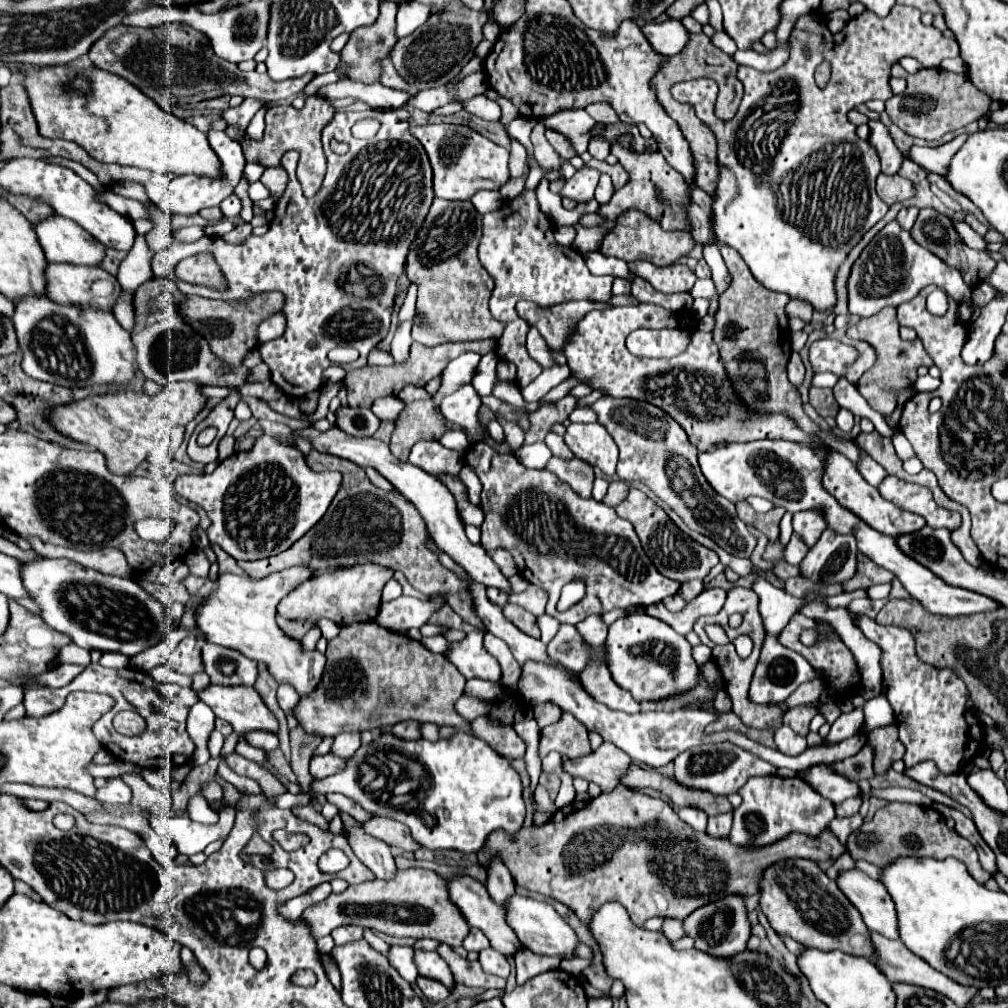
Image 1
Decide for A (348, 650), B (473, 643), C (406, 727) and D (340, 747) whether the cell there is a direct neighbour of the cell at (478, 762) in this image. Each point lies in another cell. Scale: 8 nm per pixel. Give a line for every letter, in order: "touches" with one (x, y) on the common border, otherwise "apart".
A: touches (465, 733)
B: apart
C: touches (403, 738)
D: touches (354, 751)

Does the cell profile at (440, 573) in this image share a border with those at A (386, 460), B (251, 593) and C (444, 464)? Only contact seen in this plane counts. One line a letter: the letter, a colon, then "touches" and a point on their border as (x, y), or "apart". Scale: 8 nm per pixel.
A: touches (416, 508)
B: touches (283, 570)
C: apart

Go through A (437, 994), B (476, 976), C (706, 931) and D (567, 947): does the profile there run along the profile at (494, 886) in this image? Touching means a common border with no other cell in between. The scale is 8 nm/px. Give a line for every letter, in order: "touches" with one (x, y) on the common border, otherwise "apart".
A: apart
B: apart
C: apart
D: touches (506, 897)

